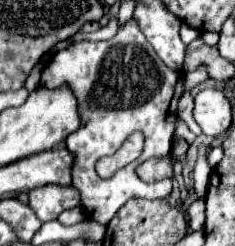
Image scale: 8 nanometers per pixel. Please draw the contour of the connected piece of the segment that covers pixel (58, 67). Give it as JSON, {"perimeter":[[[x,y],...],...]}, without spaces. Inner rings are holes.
{"perimeter":[[[130,18],[128,22],[122,24],[120,32],[110,38],[108,42],[94,42],[94,40],[80,40],[70,44],[68,48],[56,52],[50,60],[50,64],[44,68],[42,72],[42,86],[50,86],[50,88],[58,88],[60,84],[68,84],[74,90],[74,94],[78,96],[78,104],[80,104],[80,116],[82,116],[82,126],[70,134],[66,138],[66,146],[70,152],[74,152],[76,162],[72,168],[72,184],[80,190],[82,194],[82,208],[84,212],[92,218],[98,220],[100,224],[108,224],[112,220],[112,216],[118,212],[118,208],[122,204],[126,204],[126,200],[130,198],[148,198],[148,200],[162,200],[172,192],[172,178],[164,178],[158,184],[146,184],[144,180],[140,180],[140,176],[136,174],[136,168],[150,160],[150,158],[164,158],[172,152],[172,140],[174,140],[174,124],[176,124],[176,106],[178,100],[182,98],[182,94],[186,92],[184,88],[184,72],[180,70],[172,70],[168,68],[158,56],[156,52],[150,48],[150,44],[146,42],[146,38],[142,36],[142,30],[138,26],[138,22],[134,18]],[[134,132],[142,132],[144,134],[144,150],[140,154],[140,158],[132,164],[128,164],[126,168],[120,168],[110,180],[100,180],[94,164],[98,158],[102,156],[112,156],[126,140],[130,134]]]}

